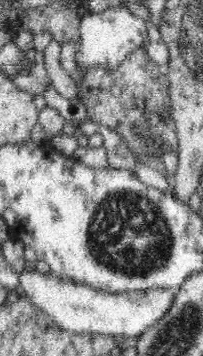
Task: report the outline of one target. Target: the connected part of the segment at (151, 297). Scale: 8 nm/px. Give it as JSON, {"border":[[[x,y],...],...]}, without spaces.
{"border":[[[36,270],[21,272],[19,286],[34,306],[51,315],[61,329],[91,335],[111,335],[115,338],[139,338],[147,328],[169,312],[176,296],[175,292],[163,288],[127,293],[95,291],[86,284],[59,279],[51,274],[44,276]]]}

